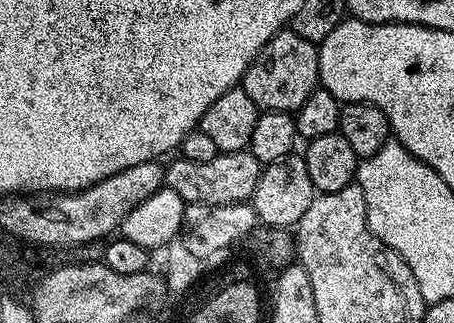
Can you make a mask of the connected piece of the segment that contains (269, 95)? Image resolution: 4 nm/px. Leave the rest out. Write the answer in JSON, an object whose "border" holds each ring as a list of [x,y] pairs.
{"border":[[[289,29],[273,32],[260,54],[250,62],[250,68],[241,76],[240,86],[262,111],[297,111],[319,86],[317,46],[304,41],[304,37]]]}

